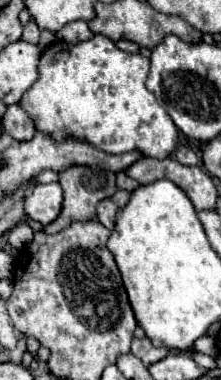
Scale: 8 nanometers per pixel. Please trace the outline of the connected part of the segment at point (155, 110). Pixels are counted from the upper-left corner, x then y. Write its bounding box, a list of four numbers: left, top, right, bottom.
[20,35,180,159]

